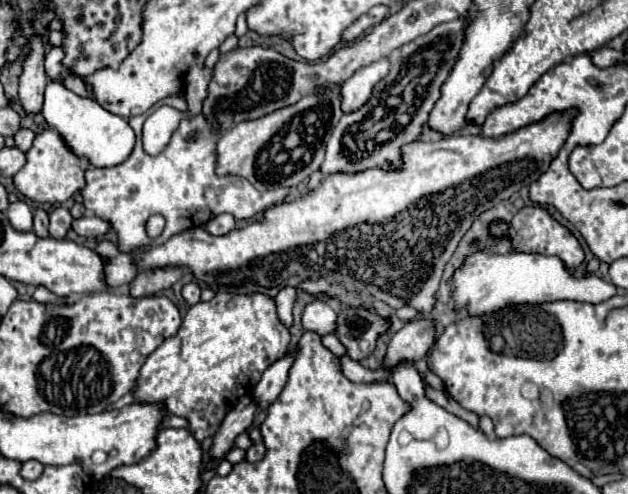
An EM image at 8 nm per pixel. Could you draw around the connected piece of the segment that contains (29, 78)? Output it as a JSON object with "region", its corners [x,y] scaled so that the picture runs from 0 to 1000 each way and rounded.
{"region":[[[56,67],[46,79],[46,111],[37,123],[37,144],[30,156],[30,200],[43,229],[65,225],[65,184],[72,184],[75,152],[72,152],[72,79]]]}

